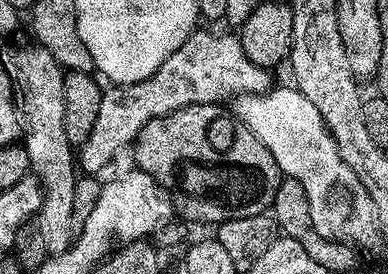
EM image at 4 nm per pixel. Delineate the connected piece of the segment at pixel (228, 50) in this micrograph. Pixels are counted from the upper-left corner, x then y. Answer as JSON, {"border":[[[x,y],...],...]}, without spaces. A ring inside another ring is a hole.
{"border":[[[205,29],[193,31],[188,41],[184,41],[184,45],[180,45],[180,49],[176,49],[176,53],[172,53],[152,77],[139,83],[110,85],[103,90],[96,125],[92,125],[92,133],[88,133],[80,145],[81,170],[83,167],[86,173],[102,173],[98,171],[104,170],[117,157],[118,151],[125,147],[127,150],[138,138],[140,129],[156,117],[192,105],[222,105],[227,102],[225,99],[234,99],[237,95],[255,97],[267,94],[272,87],[270,75],[267,68],[248,61],[237,34],[217,35]]]}

